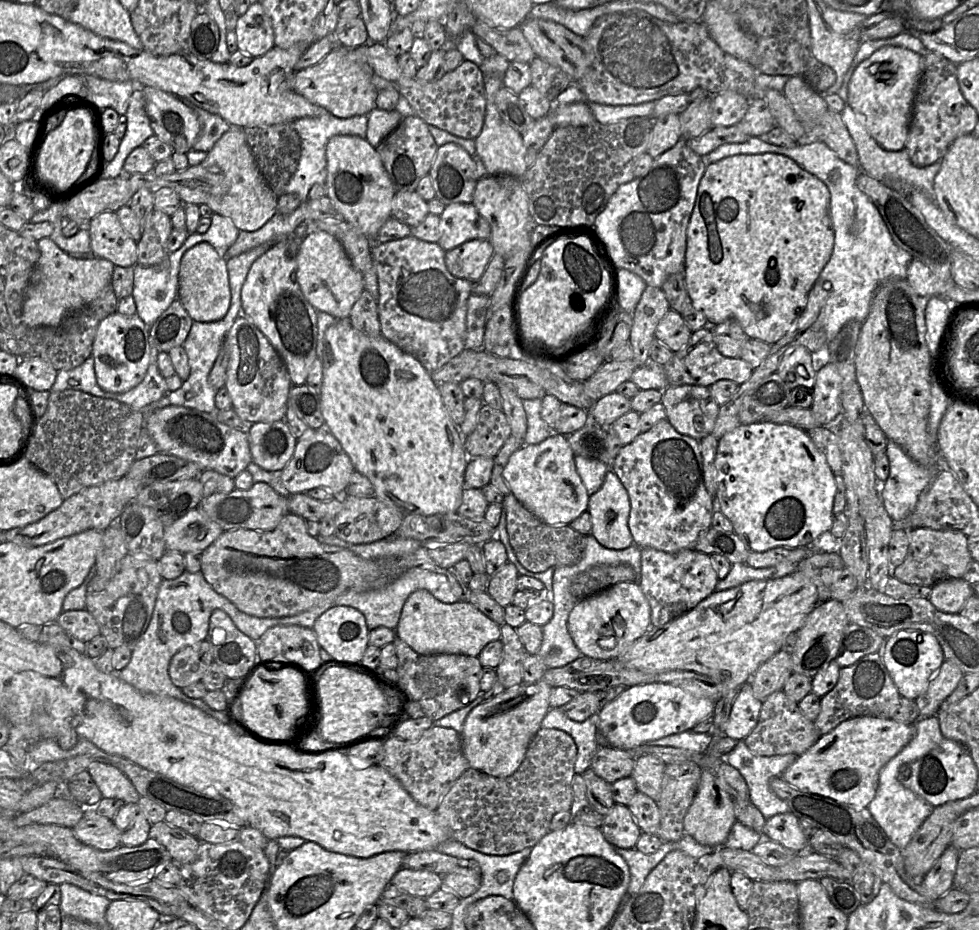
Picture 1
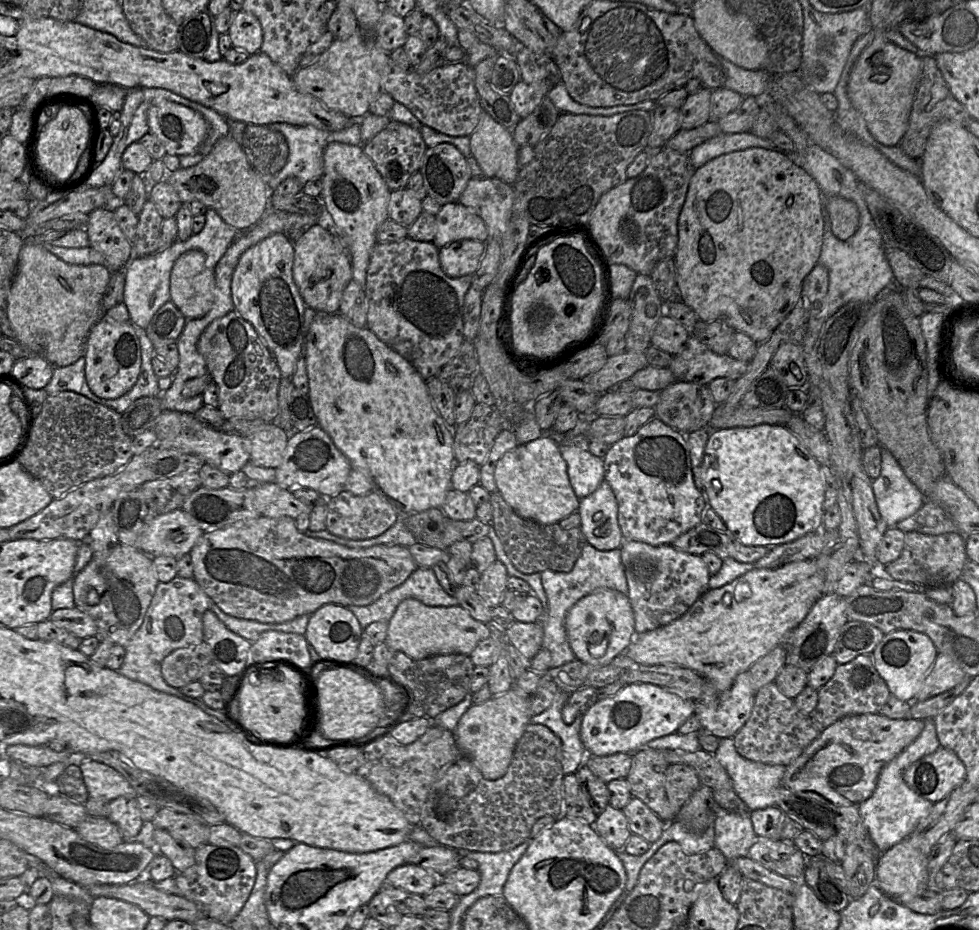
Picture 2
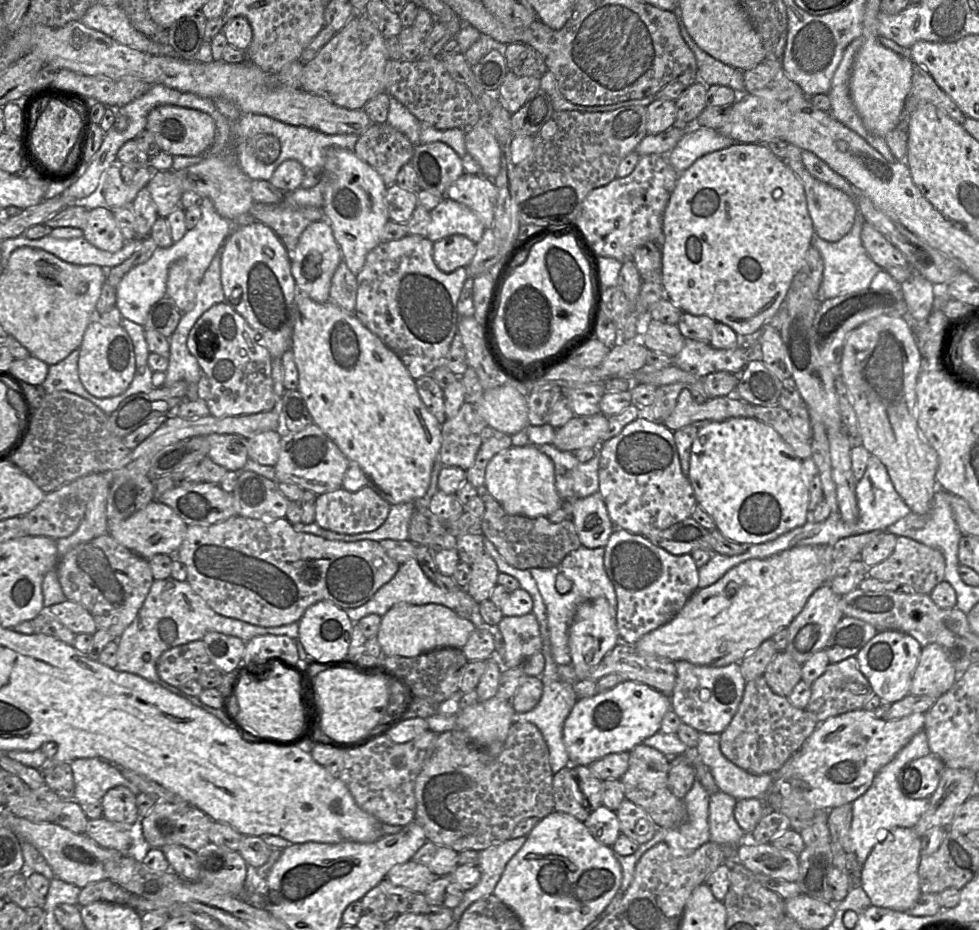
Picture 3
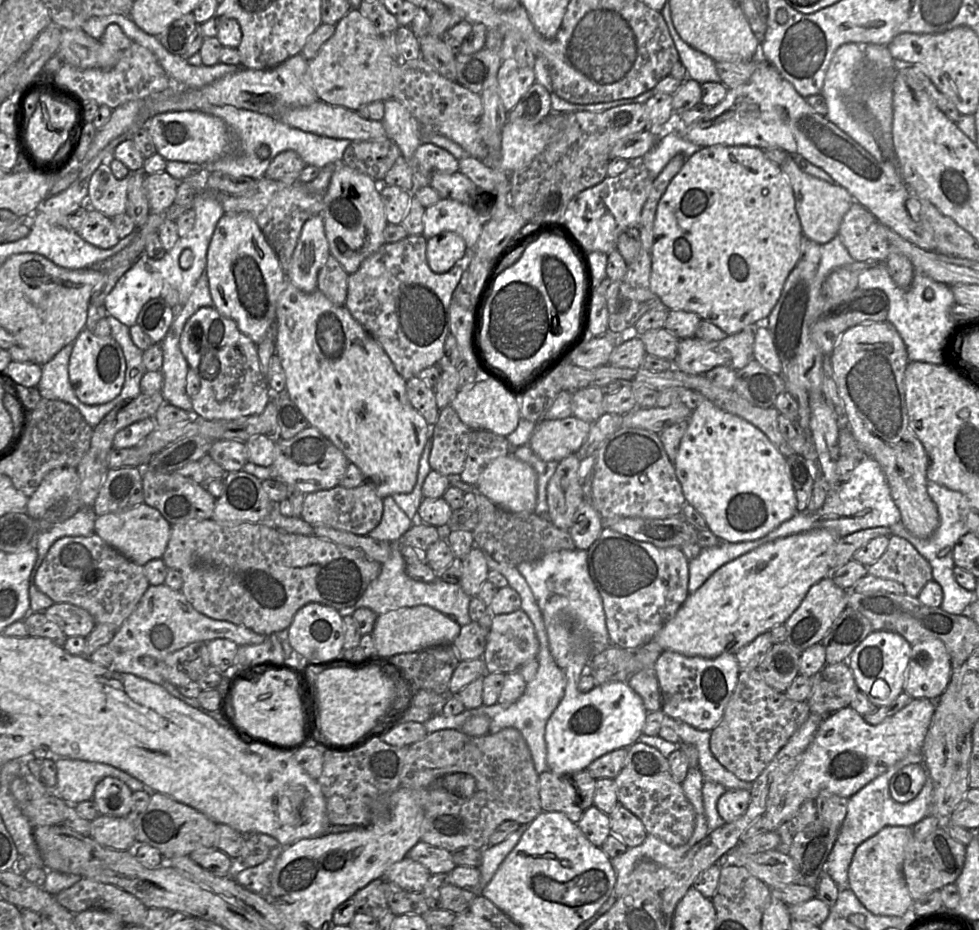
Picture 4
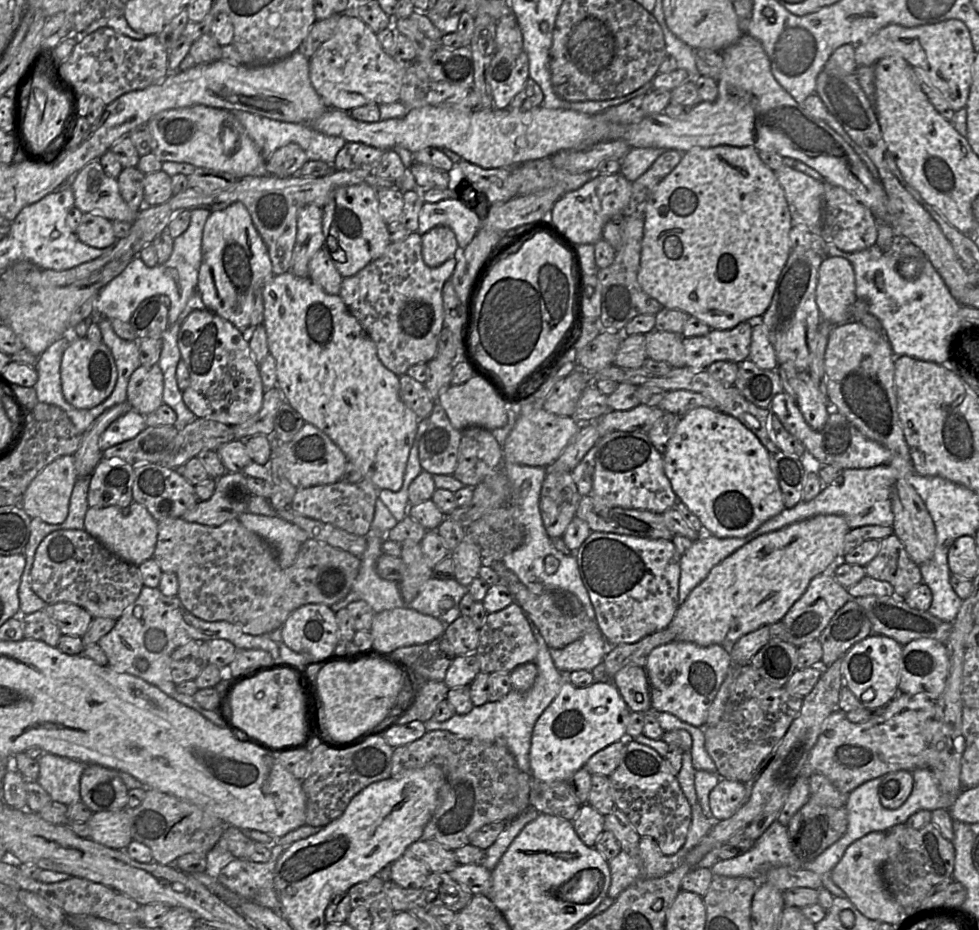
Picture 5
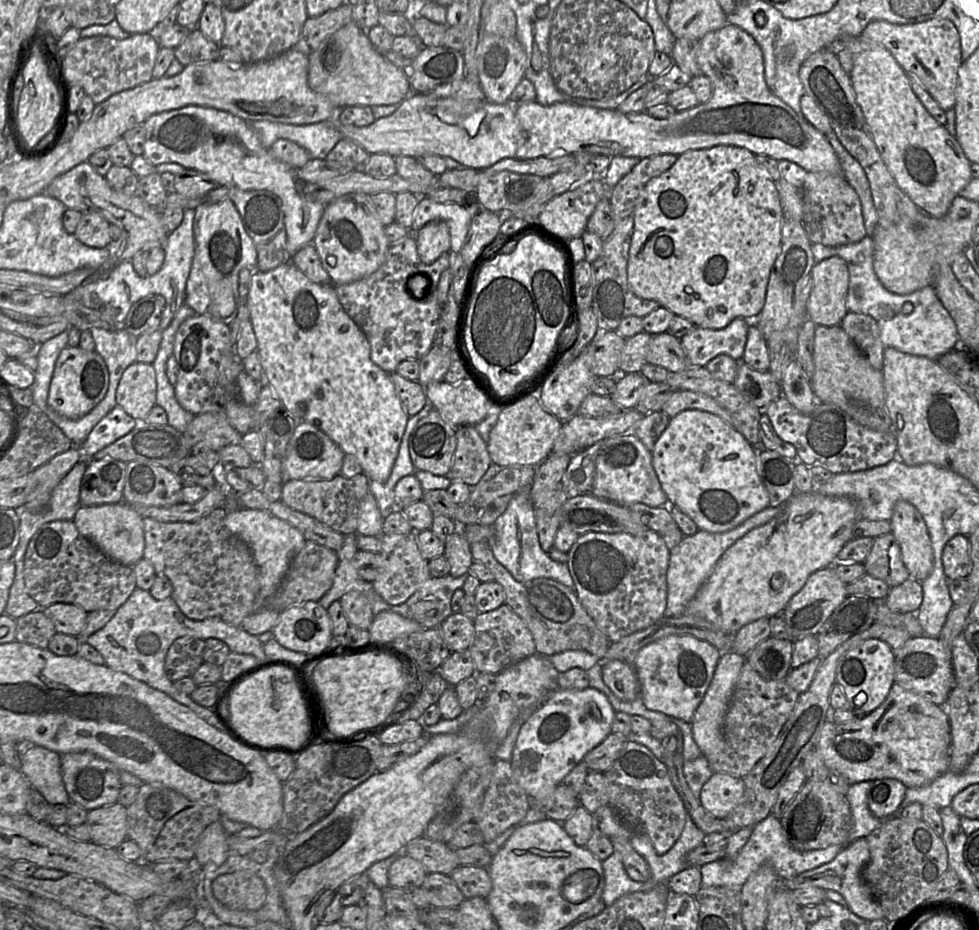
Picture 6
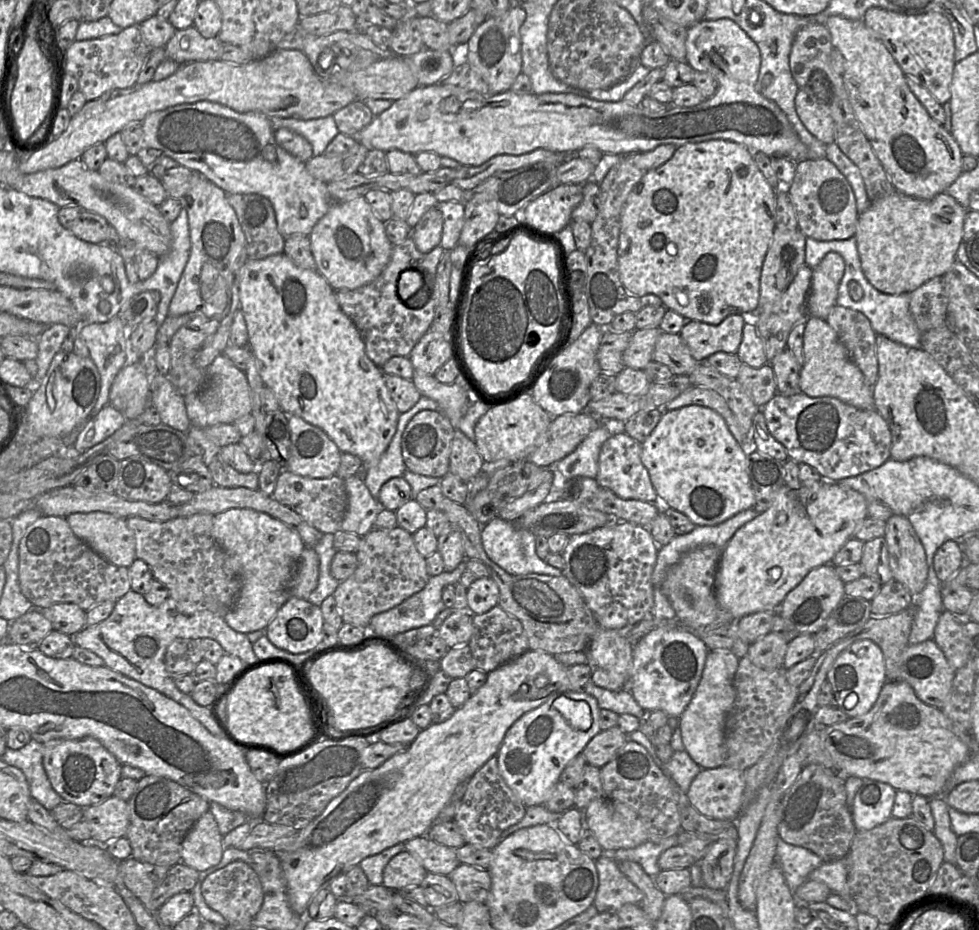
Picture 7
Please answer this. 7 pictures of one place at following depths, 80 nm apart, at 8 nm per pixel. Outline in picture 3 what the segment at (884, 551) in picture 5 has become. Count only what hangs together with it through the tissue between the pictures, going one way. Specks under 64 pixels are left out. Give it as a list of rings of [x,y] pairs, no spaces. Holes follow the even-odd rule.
[[[899,536],[892,554],[881,563],[870,567],[868,577],[908,585],[916,594],[930,594],[939,583],[945,580],[945,559],[939,550]]]

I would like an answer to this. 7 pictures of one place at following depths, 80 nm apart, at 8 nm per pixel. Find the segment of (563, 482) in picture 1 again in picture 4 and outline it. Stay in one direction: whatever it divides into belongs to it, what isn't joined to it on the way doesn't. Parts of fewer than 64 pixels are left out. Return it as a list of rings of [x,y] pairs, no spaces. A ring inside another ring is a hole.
[[[509,453],[486,466],[479,476],[476,491],[509,512],[534,513],[537,504],[537,475],[529,464]]]

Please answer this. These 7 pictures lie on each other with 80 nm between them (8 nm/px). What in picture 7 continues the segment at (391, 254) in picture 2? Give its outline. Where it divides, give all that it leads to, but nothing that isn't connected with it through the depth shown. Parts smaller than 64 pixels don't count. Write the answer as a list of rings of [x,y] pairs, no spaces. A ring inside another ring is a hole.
[[[408,237],[399,244],[393,246],[389,263],[381,274],[372,282],[354,290],[335,290],[335,296],[343,313],[352,321],[365,345],[365,352],[368,358],[379,368],[381,368],[390,358],[394,356],[409,356],[414,346],[422,336],[430,329],[435,311],[435,276],[438,263],[445,249],[440,246],[435,247],[427,254],[421,253]],[[417,270],[423,275],[423,286],[411,295],[402,300],[397,293],[397,284],[403,271]]]

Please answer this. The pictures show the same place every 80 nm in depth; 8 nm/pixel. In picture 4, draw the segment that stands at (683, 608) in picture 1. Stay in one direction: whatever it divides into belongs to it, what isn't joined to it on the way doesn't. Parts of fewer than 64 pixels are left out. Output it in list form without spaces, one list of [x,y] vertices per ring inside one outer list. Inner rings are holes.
[[[604,528],[586,551],[589,573],[602,599],[606,628],[613,646],[636,649],[648,643],[674,618],[689,596],[689,560],[678,547],[657,547]]]

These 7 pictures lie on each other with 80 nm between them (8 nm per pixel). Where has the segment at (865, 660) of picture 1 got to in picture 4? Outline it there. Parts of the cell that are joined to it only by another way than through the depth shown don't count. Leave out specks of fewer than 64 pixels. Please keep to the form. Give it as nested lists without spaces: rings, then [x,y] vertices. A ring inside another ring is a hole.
[[[846,662],[826,665],[813,676],[813,691],[807,701],[809,711],[827,717],[849,707],[859,688]]]

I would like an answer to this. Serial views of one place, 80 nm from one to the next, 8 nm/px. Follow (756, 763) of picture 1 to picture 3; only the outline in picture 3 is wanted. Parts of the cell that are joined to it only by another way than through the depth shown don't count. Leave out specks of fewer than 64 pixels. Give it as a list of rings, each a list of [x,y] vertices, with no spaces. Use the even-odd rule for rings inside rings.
[[[699,733],[695,750],[709,769],[720,791],[737,801],[743,799],[762,801],[768,796],[774,783],[774,775],[754,775],[730,762],[720,750],[720,735]]]

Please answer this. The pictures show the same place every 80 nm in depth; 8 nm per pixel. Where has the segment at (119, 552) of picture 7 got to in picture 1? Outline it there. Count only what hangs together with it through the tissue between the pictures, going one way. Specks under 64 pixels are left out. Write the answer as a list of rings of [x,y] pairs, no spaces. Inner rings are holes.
[[[196,508],[164,527],[166,550],[201,553],[223,530],[201,509]]]

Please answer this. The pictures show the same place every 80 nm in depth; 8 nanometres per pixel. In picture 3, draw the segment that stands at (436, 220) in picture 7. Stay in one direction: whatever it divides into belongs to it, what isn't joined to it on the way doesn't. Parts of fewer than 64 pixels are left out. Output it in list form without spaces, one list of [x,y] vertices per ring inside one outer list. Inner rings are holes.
[[[463,235],[447,236],[433,243],[432,257],[440,271],[451,273],[460,267],[468,267],[476,253],[476,244]]]

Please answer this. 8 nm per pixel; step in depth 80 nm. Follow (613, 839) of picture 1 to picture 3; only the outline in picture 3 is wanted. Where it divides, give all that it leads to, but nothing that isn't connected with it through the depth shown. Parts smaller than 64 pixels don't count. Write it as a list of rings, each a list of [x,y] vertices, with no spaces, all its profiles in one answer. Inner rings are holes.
[[[603,805],[591,812],[583,823],[598,842],[611,848],[621,834],[616,812]]]

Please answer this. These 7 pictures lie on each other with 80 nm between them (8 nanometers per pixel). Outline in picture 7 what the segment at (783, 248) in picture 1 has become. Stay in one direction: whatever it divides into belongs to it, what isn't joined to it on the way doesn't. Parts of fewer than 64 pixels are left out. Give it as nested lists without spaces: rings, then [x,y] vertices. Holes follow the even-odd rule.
[[[709,140],[678,147],[670,160],[641,178],[630,192],[622,209],[617,257],[619,278],[623,287],[635,296],[654,294],[662,300],[662,305],[667,309],[679,313],[686,319],[711,325],[720,324],[729,315],[757,310],[762,266],[776,228],[776,195],[776,189],[767,182],[757,166],[754,153],[741,144],[727,140]]]

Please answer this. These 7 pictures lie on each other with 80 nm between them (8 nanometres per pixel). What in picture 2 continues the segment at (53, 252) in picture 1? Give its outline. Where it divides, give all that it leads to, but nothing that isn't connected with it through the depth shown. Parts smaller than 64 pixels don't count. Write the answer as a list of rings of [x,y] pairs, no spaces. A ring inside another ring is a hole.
[[[26,242],[19,253],[7,298],[7,315],[18,342],[26,345],[32,353],[43,356],[54,367],[68,366],[84,357],[88,333],[101,316],[101,300],[110,276],[110,269],[104,265],[67,263],[40,242]]]

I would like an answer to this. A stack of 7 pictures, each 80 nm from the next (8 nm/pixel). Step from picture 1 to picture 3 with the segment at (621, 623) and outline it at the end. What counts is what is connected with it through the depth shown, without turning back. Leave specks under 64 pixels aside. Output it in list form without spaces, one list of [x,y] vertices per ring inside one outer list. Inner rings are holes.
[[[600,597],[588,600],[576,608],[569,628],[568,645],[571,664],[574,666],[579,681],[586,679],[589,672],[597,666],[605,655],[618,643],[620,643],[620,638],[617,631],[615,608],[610,605],[607,599]]]

